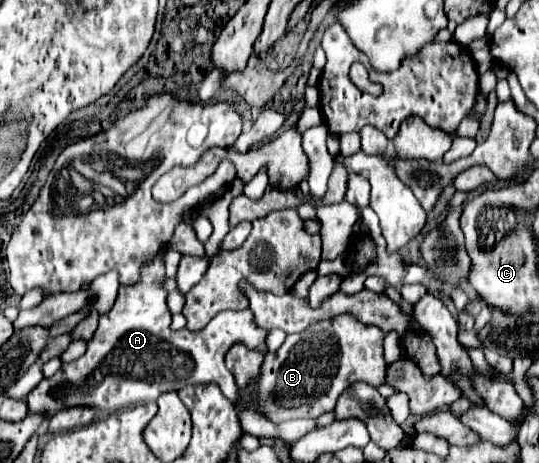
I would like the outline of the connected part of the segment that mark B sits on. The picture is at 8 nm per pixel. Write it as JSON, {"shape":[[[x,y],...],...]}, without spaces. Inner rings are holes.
{"shape":[[[337,316],[335,320],[323,320],[319,324],[313,324],[311,328],[307,328],[307,332],[287,336],[283,346],[275,354],[267,352],[257,382],[249,388],[239,390],[235,410],[239,412],[243,408],[251,408],[271,422],[283,422],[291,418],[319,418],[321,414],[331,412],[335,408],[335,402],[341,392],[353,382],[363,380],[379,388],[385,382],[385,370],[387,368],[383,362],[383,334],[379,332],[379,328],[365,326],[353,316]]]}

